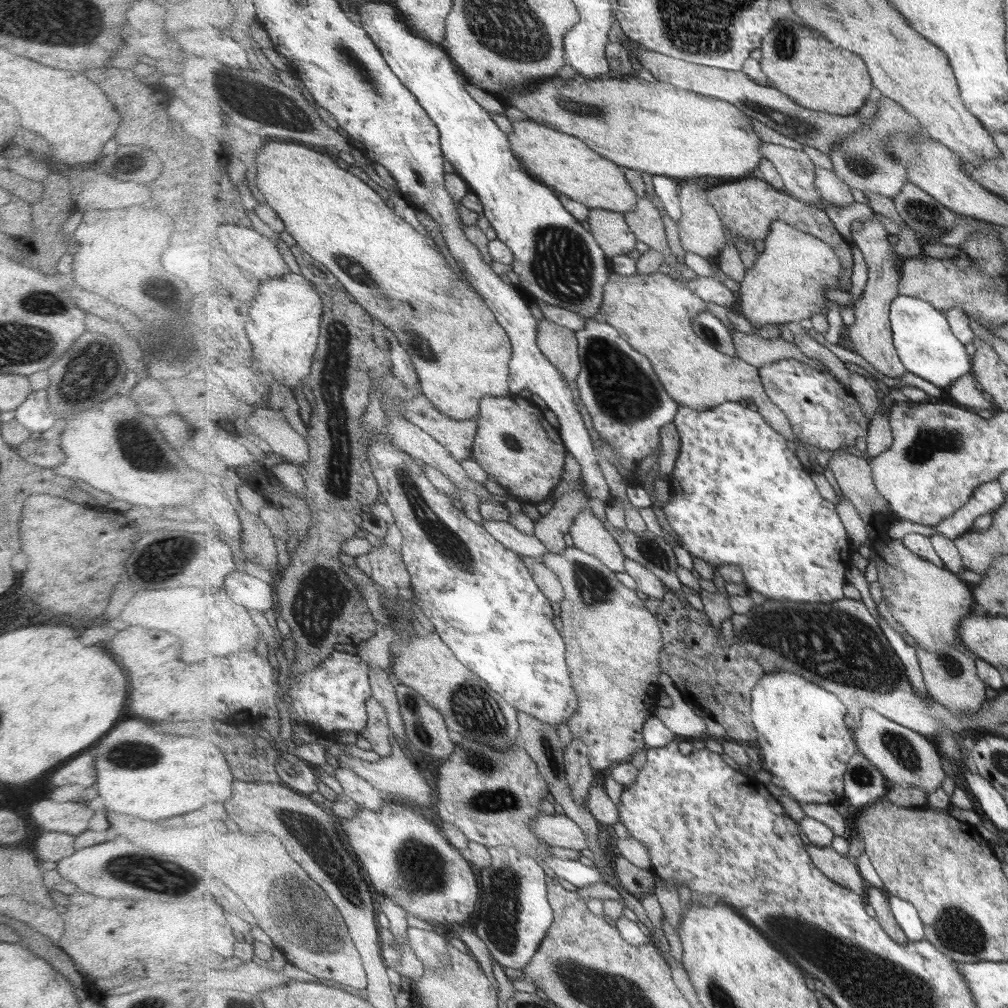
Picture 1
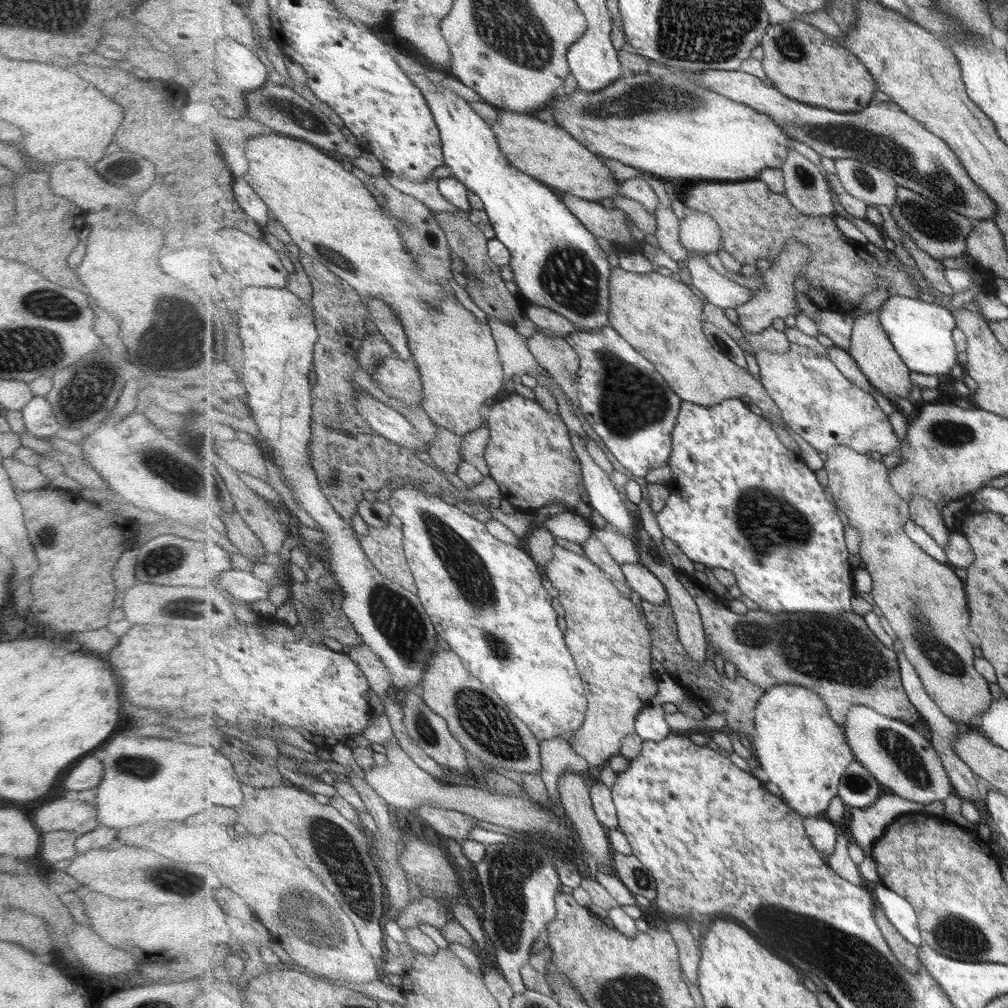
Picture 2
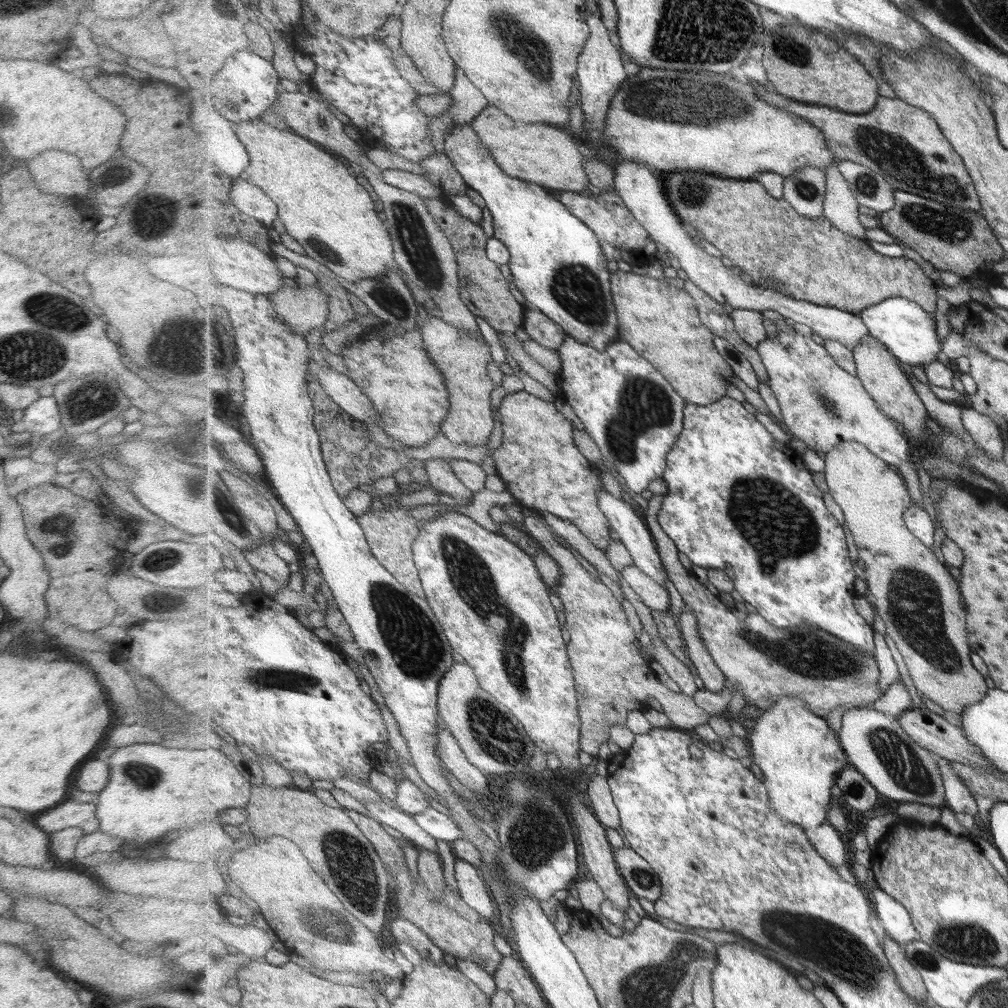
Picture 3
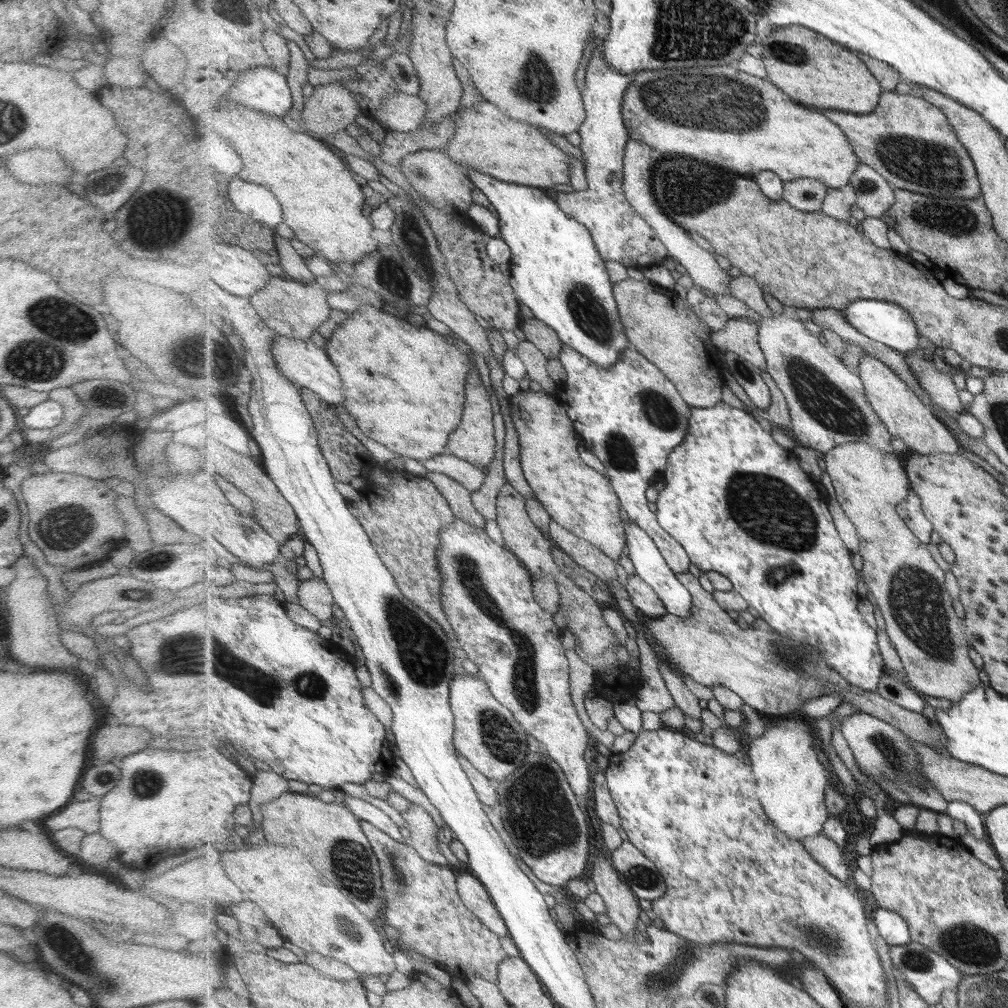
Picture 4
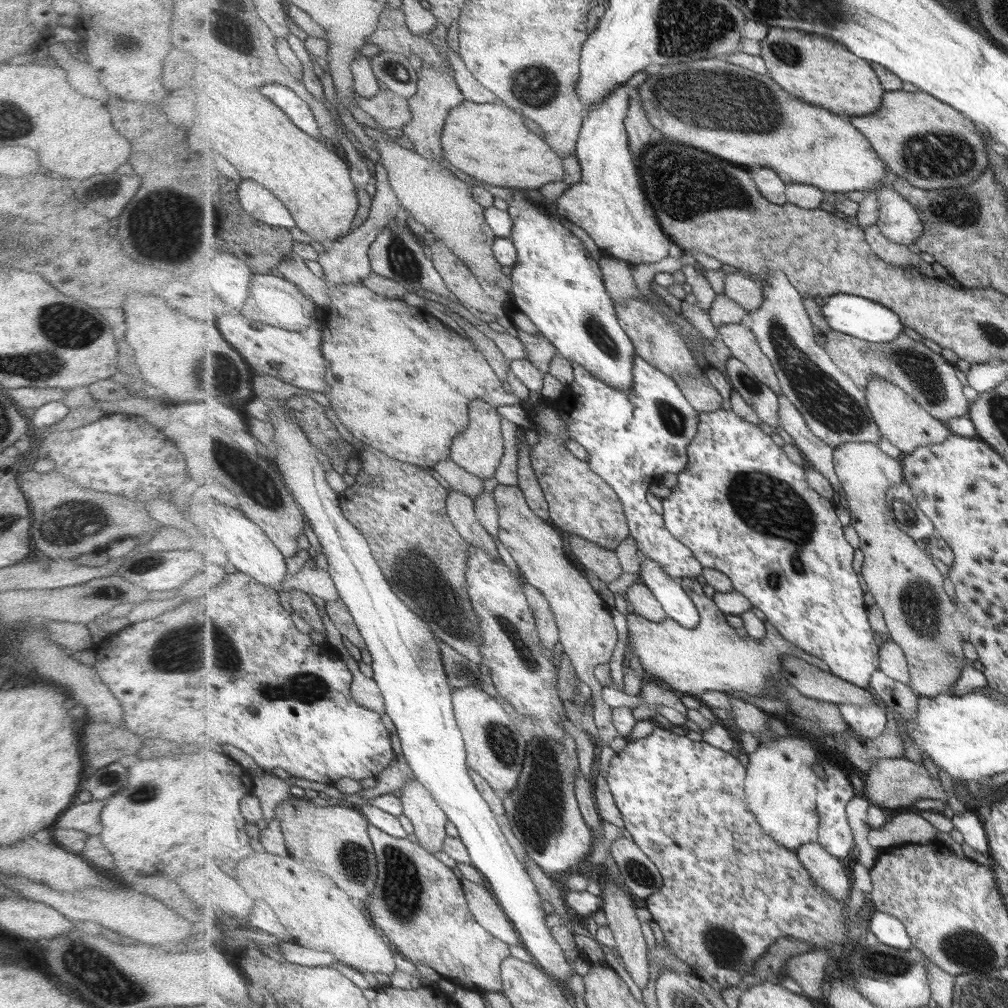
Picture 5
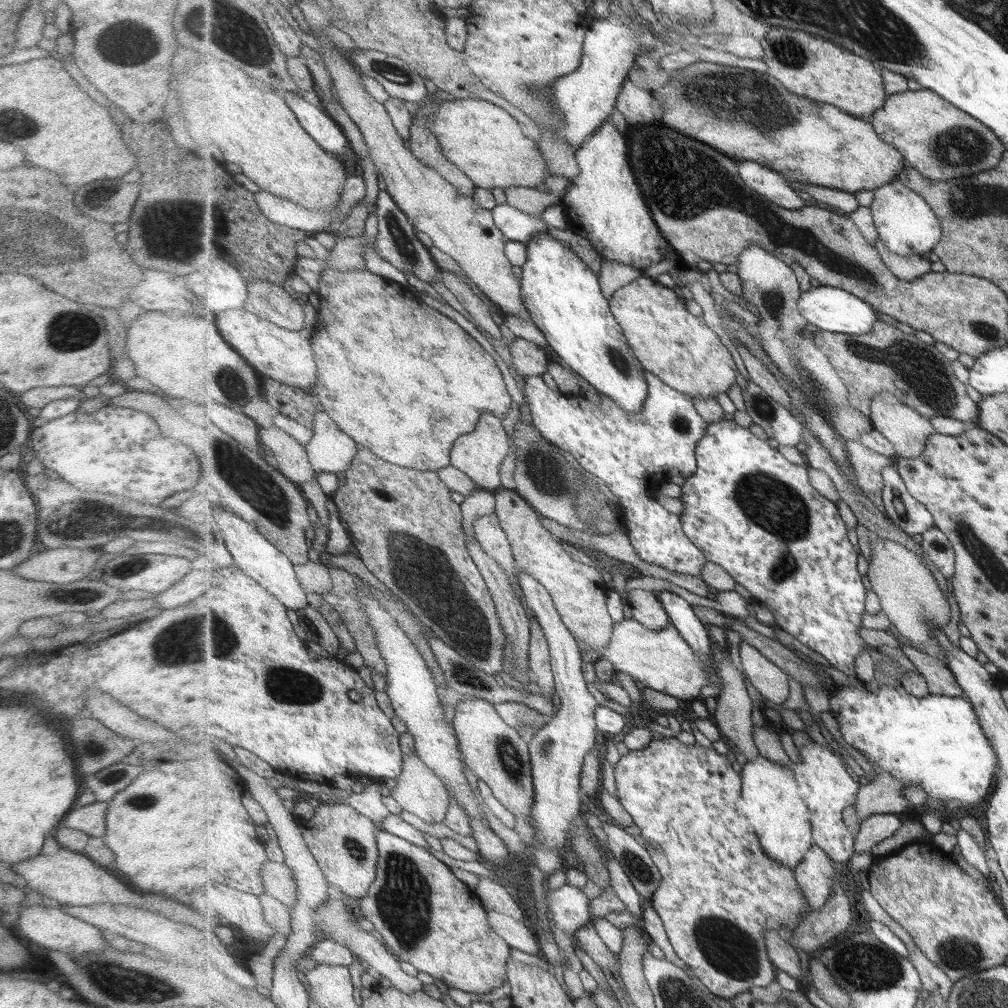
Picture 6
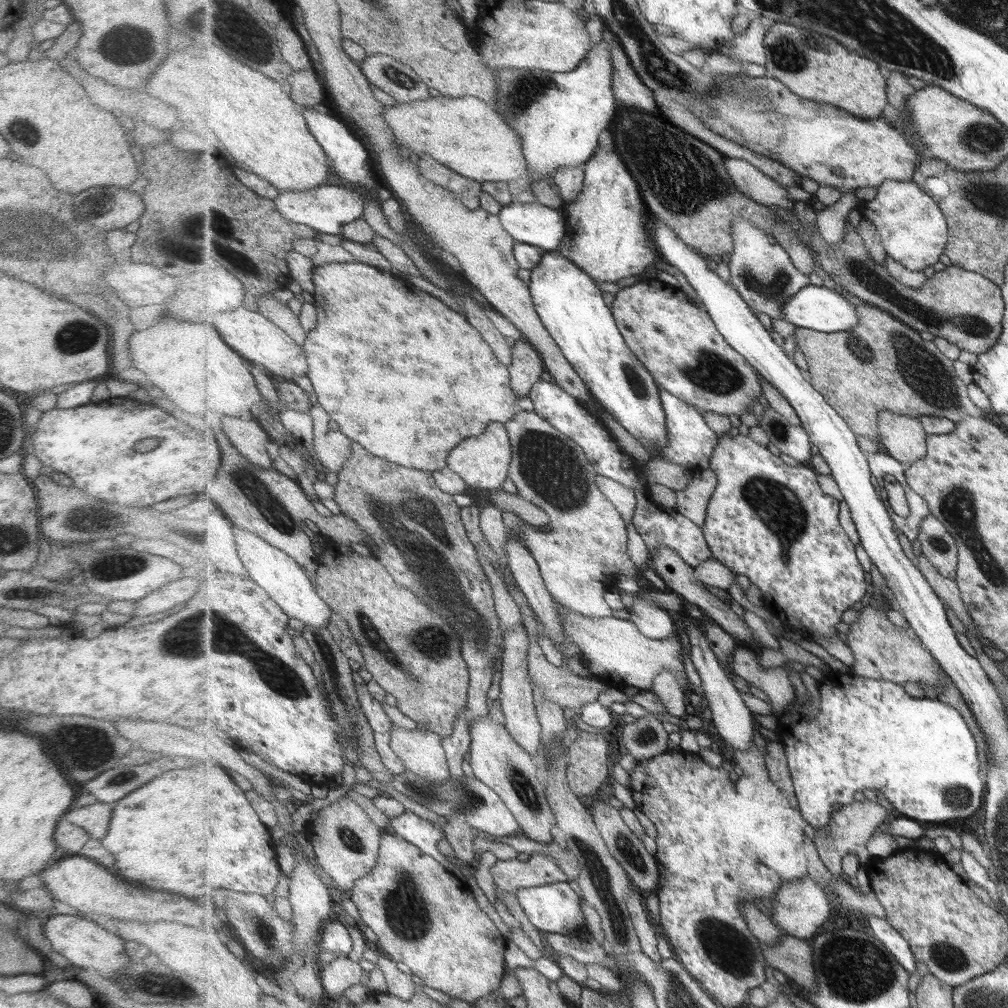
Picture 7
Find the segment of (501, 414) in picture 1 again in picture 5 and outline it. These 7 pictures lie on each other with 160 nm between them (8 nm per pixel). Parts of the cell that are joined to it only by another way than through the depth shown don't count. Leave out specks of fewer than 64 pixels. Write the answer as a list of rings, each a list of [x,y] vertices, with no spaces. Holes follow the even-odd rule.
[[[541,399],[533,408],[527,408],[526,412],[537,427],[538,443],[531,447],[531,462],[550,506],[551,523],[572,535],[596,542],[607,550],[616,551],[618,546],[631,536],[622,499],[587,461],[579,460],[567,450],[565,442],[572,439],[568,424],[553,409],[550,402]]]

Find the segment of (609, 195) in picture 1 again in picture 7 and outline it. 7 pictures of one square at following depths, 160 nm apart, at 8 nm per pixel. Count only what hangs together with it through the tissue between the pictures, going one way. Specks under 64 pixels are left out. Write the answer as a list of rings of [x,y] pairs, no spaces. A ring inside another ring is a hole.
[[[439,95],[431,100],[414,100],[410,103],[400,103],[386,107],[384,114],[388,125],[395,135],[394,141],[400,148],[408,148],[409,152],[422,157],[422,154],[430,154],[445,166],[456,170],[461,176],[467,176],[477,182],[509,182],[509,180],[521,180],[531,177],[529,163],[524,153],[524,140],[507,122],[501,118],[497,110],[493,110],[487,102],[474,96],[459,98]]]

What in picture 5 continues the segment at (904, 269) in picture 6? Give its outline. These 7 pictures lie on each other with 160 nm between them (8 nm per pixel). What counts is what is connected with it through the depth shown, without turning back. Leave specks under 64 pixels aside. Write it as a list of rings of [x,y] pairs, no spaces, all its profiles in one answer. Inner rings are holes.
[[[877,223],[865,227],[864,231],[871,248],[891,266],[911,268],[911,270],[917,270],[926,276],[938,278],[932,264],[923,262],[921,256],[911,252],[907,245],[889,240]]]

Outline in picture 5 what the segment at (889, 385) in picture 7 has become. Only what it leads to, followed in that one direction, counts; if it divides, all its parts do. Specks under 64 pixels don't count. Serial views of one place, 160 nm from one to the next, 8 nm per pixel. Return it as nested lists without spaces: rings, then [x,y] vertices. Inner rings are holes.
[[[833,330],[824,336],[825,349],[831,358],[864,391],[873,377],[886,378],[903,387],[917,404],[941,422],[947,424],[952,418],[968,417],[972,404],[964,393],[965,387],[957,378],[957,367],[942,353],[933,352],[931,348],[927,348],[922,342],[915,342],[907,334],[901,334],[899,339],[889,343],[871,343]]]

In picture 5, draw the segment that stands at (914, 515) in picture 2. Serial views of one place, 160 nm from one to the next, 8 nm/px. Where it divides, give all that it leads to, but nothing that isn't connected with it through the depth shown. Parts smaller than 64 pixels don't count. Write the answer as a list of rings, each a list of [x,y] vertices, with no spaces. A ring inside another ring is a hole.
[[[767,268],[767,273],[763,277],[760,279],[765,301],[761,308],[749,315],[752,320],[750,330],[757,336],[762,351],[774,364],[784,396],[803,415],[810,431],[831,448],[836,449],[839,445],[847,442],[879,444],[882,430],[868,406],[866,391],[857,386],[854,379],[838,367],[838,363],[831,358],[827,349],[821,348],[819,342],[815,340],[815,326],[807,314],[807,308],[803,304],[803,298],[801,298],[802,295],[798,288],[791,283],[791,280],[787,279],[787,275],[783,271],[777,271],[775,268]]]

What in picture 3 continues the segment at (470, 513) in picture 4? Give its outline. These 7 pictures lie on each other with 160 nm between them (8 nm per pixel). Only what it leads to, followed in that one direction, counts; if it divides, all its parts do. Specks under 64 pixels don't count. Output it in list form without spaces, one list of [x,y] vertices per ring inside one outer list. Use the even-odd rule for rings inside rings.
[[[431,459],[425,463],[428,472],[428,484],[425,486],[431,486],[441,493],[450,494],[461,506],[471,504],[474,492],[469,490],[456,475],[450,459]]]

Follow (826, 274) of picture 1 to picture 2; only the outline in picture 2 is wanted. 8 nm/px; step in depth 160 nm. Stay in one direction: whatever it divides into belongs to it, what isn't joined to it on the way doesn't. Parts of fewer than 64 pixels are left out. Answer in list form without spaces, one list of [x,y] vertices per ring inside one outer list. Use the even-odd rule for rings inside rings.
[[[789,241],[772,264],[771,269],[762,274],[755,274],[763,279],[765,285],[760,290],[753,290],[755,293],[753,300],[749,300],[747,304],[736,309],[739,315],[739,326],[743,329],[744,334],[762,334],[765,329],[773,326],[777,318],[783,319],[796,315],[795,307],[798,306],[798,302],[795,282],[799,280],[798,277],[803,273],[807,261],[810,260],[810,254],[812,252],[802,242]]]

